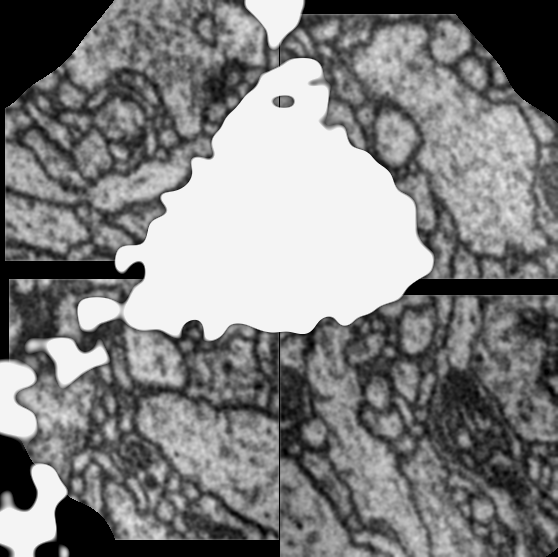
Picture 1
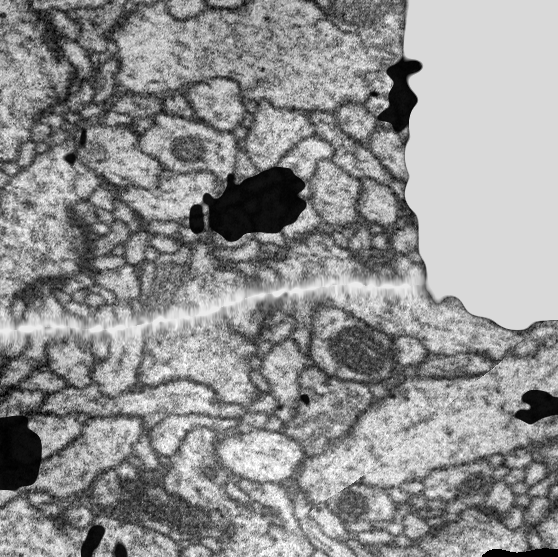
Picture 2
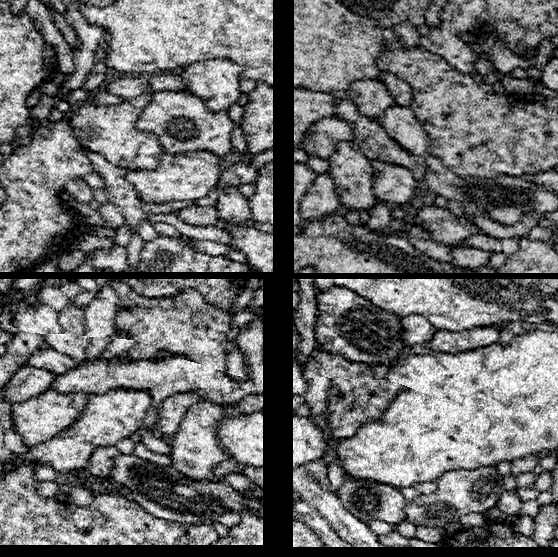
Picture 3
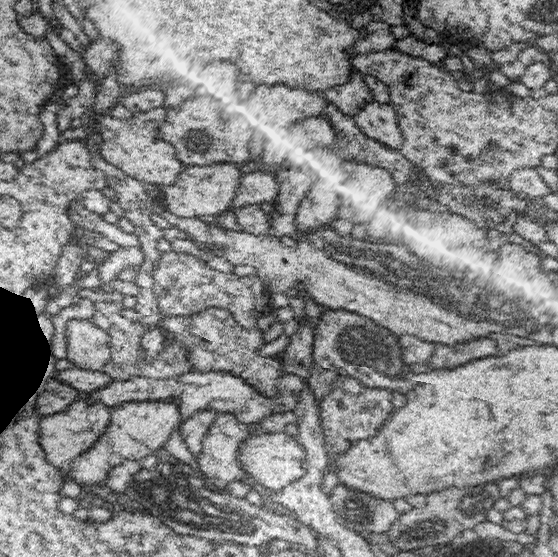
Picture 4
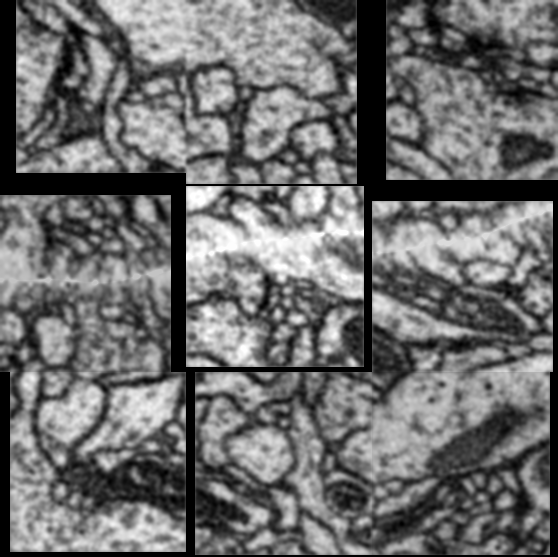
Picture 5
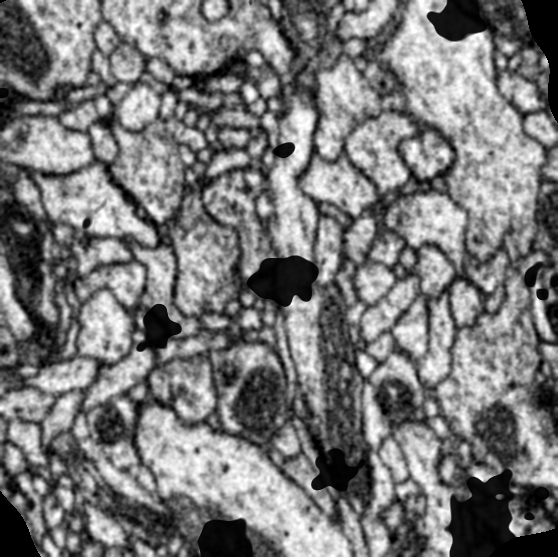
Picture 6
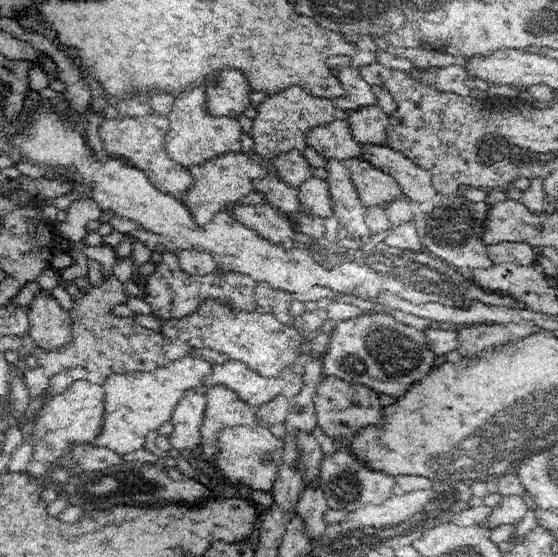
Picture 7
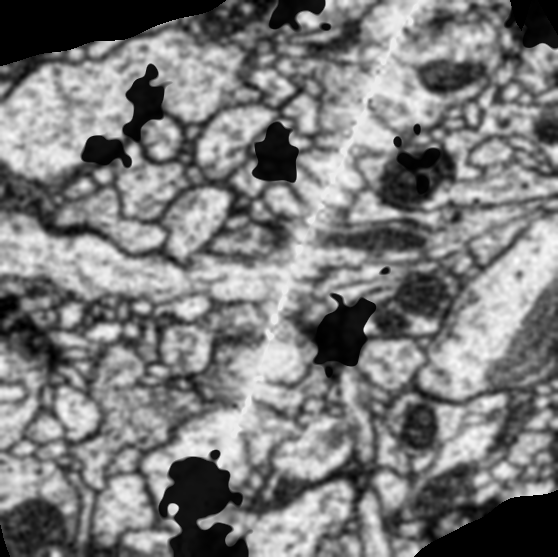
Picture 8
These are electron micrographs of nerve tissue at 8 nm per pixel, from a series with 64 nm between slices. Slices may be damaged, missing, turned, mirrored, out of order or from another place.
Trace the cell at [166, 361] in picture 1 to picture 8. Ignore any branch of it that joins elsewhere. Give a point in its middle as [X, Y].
[318, 445]

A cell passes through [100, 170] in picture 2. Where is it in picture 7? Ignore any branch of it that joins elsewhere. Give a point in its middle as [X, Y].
[140, 140]

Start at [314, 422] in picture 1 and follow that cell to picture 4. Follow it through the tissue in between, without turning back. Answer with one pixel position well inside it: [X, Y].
[415, 351]

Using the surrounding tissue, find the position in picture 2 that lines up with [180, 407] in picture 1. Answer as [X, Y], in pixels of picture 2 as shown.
[321, 464]

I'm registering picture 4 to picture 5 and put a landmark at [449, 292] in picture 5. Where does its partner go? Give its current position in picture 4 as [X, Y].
[445, 280]

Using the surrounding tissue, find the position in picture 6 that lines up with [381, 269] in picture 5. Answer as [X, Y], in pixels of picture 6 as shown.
[343, 360]

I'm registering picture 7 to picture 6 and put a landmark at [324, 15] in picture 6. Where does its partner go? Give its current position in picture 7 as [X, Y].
[54, 123]

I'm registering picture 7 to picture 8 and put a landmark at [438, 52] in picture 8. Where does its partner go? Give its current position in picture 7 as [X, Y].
[505, 128]

